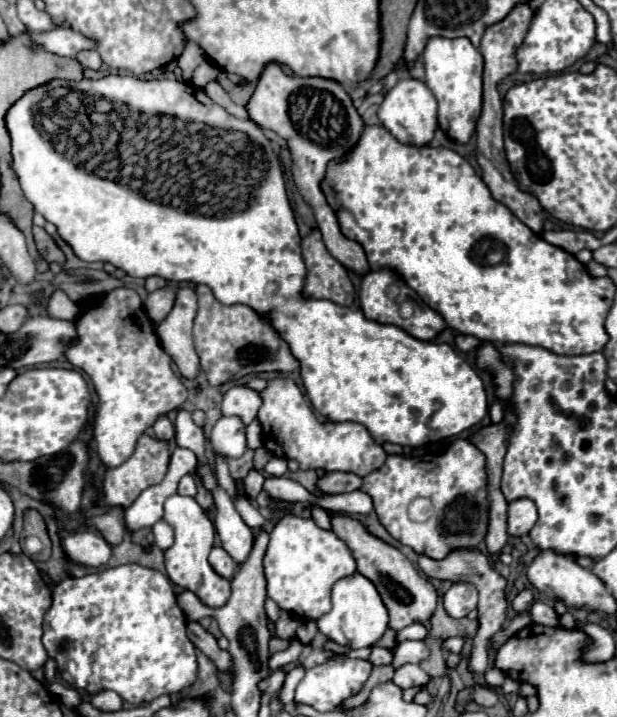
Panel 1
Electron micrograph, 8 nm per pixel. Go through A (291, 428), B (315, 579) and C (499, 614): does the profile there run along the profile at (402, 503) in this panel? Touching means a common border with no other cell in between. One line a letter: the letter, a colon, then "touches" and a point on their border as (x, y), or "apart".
A: touches (376, 469)
B: apart
C: touches (447, 554)

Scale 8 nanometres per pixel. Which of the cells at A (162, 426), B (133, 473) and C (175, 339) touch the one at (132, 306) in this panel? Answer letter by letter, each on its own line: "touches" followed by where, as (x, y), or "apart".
A: touches (158, 418)
B: touches (129, 456)
C: touches (167, 353)

